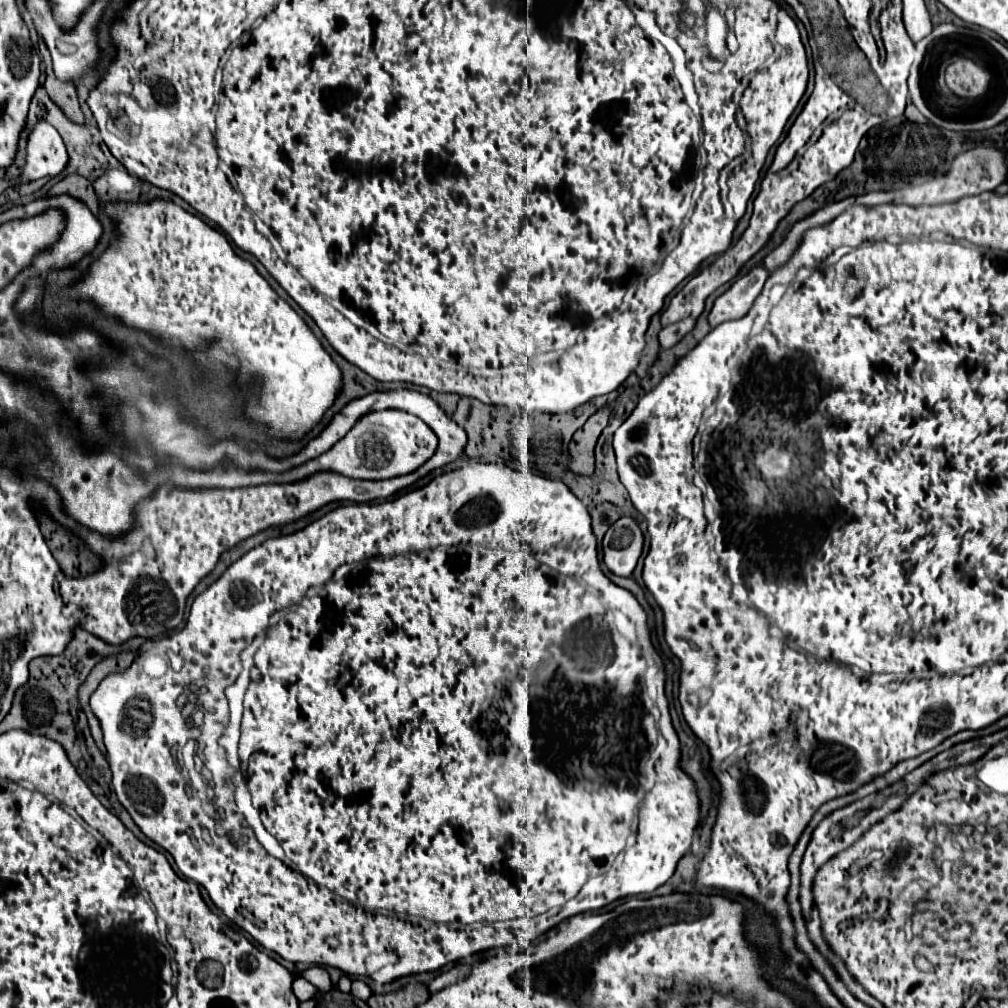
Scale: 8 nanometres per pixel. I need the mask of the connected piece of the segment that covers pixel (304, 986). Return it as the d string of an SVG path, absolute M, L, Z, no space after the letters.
M298 976L292 984L292 990L294 990L294 996L304 1002L304 1000L312 1000L316 994L318 994L318 988L312 986L308 980L304 980L302 976Z

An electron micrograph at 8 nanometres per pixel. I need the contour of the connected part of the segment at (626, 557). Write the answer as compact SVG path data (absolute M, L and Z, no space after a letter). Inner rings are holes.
M630 516L614 522L602 542L604 562L616 576L630 576L642 554L642 530Z

